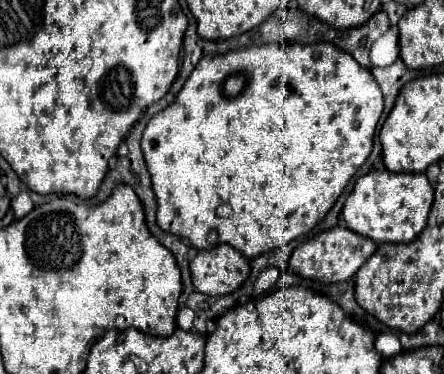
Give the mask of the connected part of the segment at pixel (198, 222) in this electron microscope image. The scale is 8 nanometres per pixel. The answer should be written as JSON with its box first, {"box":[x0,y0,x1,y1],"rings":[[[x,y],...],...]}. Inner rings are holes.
{"box":[144,41,384,259],"rings":[[[328,41],[314,43],[314,45],[280,45],[280,43],[266,43],[258,47],[248,47],[248,49],[236,49],[224,55],[214,55],[214,57],[204,57],[180,93],[176,95],[174,103],[168,105],[164,111],[156,113],[150,123],[144,129],[144,159],[148,165],[148,171],[152,175],[152,187],[158,203],[158,225],[164,227],[166,231],[172,231],[174,235],[180,235],[182,239],[188,239],[196,249],[208,249],[216,247],[216,243],[228,243],[236,247],[246,259],[252,259],[256,255],[262,255],[266,251],[272,251],[274,247],[282,247],[290,243],[292,239],[306,235],[314,225],[324,219],[324,215],[332,209],[336,199],[340,197],[342,189],[350,181],[350,177],[358,171],[358,167],[368,159],[372,151],[372,137],[376,123],[384,111],[384,97],[382,91],[374,79],[374,75],[362,67],[350,53],[334,47]],[[230,75],[250,75],[244,91],[236,97],[226,97],[224,95],[224,81]]]}

